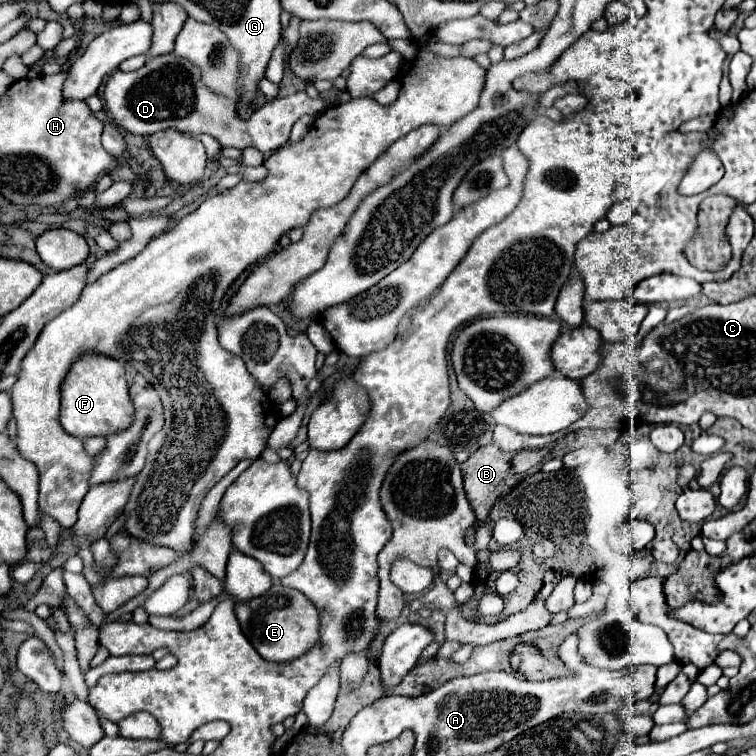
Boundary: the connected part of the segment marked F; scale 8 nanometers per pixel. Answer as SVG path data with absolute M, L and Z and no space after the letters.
M83 356L73 364L65 384L61 388L61 426L77 436L111 436L115 432L123 432L133 424L135 408L129 398L129 388L125 382L125 368L119 360L107 356Z

